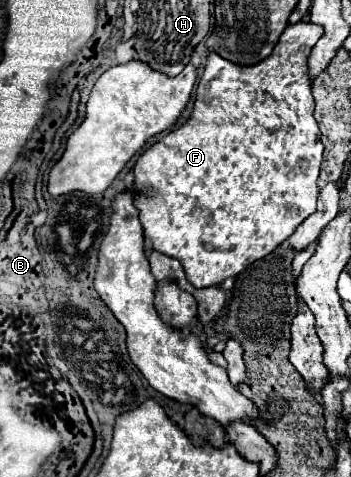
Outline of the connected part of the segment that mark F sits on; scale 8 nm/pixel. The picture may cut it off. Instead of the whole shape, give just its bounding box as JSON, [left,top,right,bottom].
[133,21,323,289]

